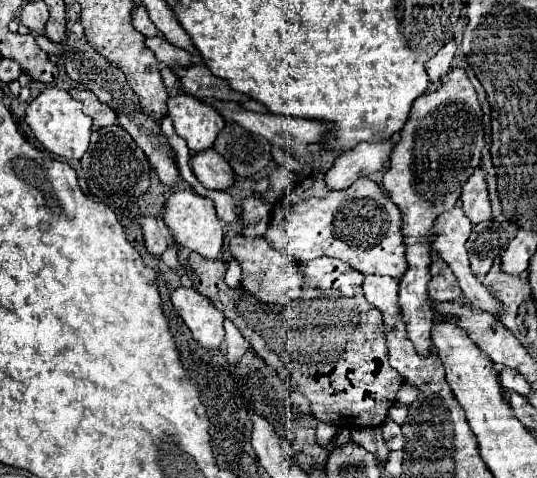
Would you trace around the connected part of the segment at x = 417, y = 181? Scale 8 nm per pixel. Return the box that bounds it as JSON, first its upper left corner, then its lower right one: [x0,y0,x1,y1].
[383,68,485,354]

